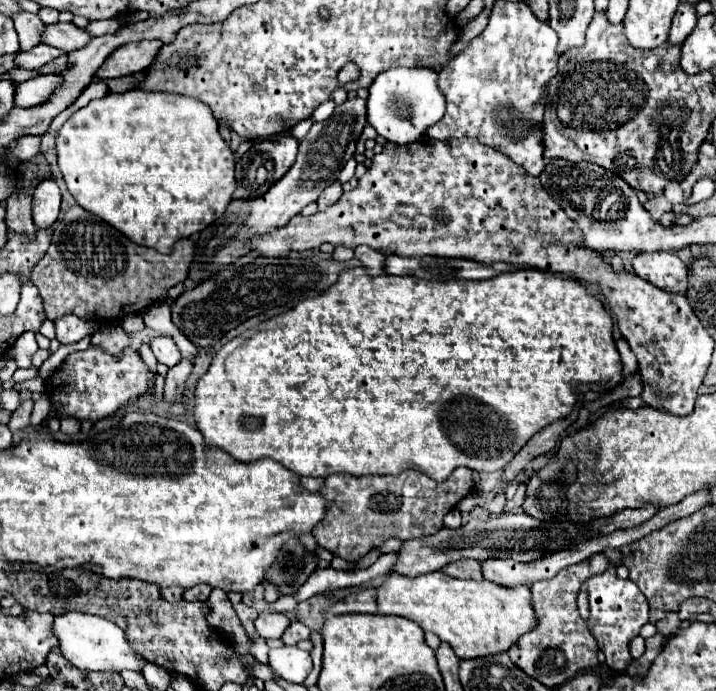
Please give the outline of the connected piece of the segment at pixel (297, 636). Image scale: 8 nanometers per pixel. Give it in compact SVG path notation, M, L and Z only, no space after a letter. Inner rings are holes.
M291 620L291 624L287 626L285 634L281 636L281 640L283 640L285 644L297 644L299 640L309 638L309 632L311 632L311 630L309 630L305 624L301 624L299 620Z

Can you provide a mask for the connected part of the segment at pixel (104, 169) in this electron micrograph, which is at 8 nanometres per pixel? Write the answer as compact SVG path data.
M129 90L125 94L107 94L105 98L91 100L85 108L77 110L63 124L63 128L59 130L57 156L59 156L59 168L61 168L61 174L65 178L67 190L71 192L71 196L77 200L79 206L83 206L87 212L99 216L101 220L105 220L107 224L117 228L121 234L131 238L131 242L155 248L155 250L165 252L165 254L169 254L173 250L177 240L189 238L191 234L201 232L211 222L215 222L215 218L219 218L219 214L223 214L223 210L231 202L231 194L235 190L235 174L233 174L235 172L235 160L233 160L233 152L223 142L223 138L219 136L217 122L213 118L209 106L203 104L203 102L197 102L193 98L181 98L177 94L147 94L143 90Z

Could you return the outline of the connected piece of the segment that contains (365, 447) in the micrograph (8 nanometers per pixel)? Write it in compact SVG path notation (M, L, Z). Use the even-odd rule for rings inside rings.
M359 266L359 268L351 268L351 270L343 270L337 278L337 282L323 294L315 296L315 298L307 298L303 302L299 302L297 306L293 306L291 310L279 314L279 316L273 316L265 322L261 322L253 334L245 336L245 338L235 338L231 342L227 342L219 352L217 356L213 358L207 374L201 376L197 388L195 388L195 396L193 396L193 402L195 402L195 410L193 410L193 416L195 416L195 426L197 430L203 434L205 438L205 446L207 450L211 450L213 446L217 446L219 450L227 452L231 458L235 458L237 462L257 462L261 458L271 458L271 460L277 460L281 462L285 468L289 468L291 472L299 474L299 476L329 476L329 474L339 474L339 472L345 472L345 474L351 474L351 476L367 476L367 474L397 474L405 468L413 468L423 472L425 476L429 476L431 480L435 482L443 482L451 470L455 470L457 466L467 466L471 470L477 470L477 472L495 472L503 466L507 466L513 456L525 446L525 442L535 434L539 432L543 426L555 422L555 420L561 420L565 418L567 414L571 414L575 402L577 402L577 392L587 392L587 390L609 390L611 386L617 386L623 378L621 378L621 360L619 360L619 352L615 348L615 342L613 342L613 336L611 336L611 328L613 328L613 322L611 322L611 316L607 314L607 310L603 308L603 304L593 298L585 286L581 282L575 282L571 278L563 278L559 274L551 274L551 272L543 272L543 270L535 270L535 268L525 268L525 270L517 270L517 272L507 272L507 274L501 274L501 276L495 276L491 280L481 280L481 282L475 282L475 280L449 280L449 282L433 282L433 280L421 280L421 278L415 278L415 276L391 276L391 274L383 274L383 276L375 276L371 278L367 274L367 268Z

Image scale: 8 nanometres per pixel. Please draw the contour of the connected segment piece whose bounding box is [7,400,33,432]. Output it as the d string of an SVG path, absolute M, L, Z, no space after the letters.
M25 400L25 402L13 412L13 416L11 416L9 424L7 424L11 432L19 432L19 430L23 430L25 426L29 426L31 408L33 408L33 400Z

